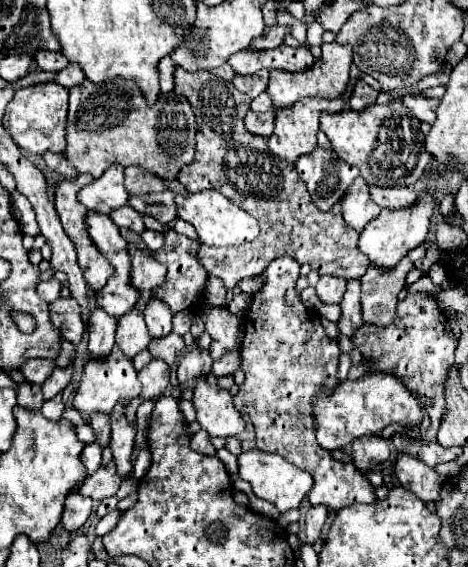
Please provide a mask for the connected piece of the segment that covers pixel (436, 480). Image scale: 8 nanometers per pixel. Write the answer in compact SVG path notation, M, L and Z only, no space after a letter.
M398 454L394 472L400 486L414 492L422 502L440 502L440 488L444 478L434 468L418 462L416 458Z

